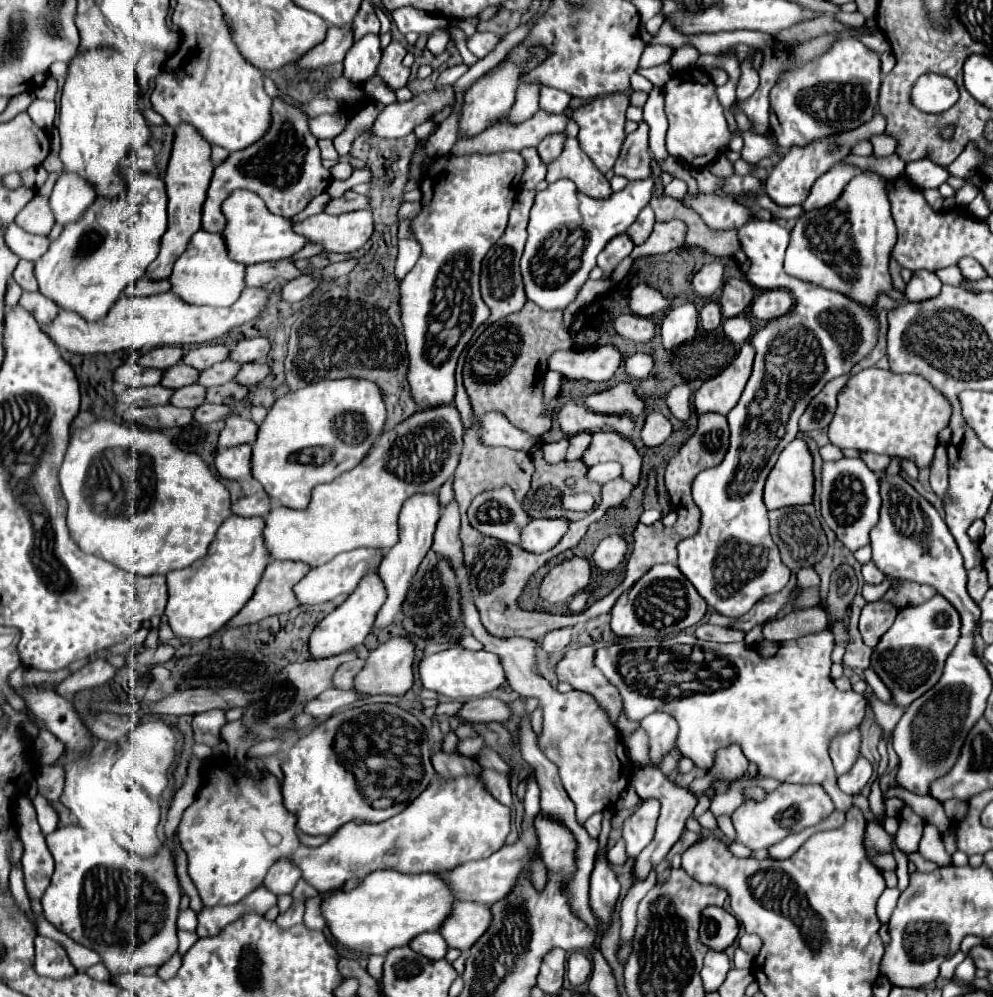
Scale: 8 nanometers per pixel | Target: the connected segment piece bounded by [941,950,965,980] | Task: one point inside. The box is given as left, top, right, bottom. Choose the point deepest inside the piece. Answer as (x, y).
(948, 968)

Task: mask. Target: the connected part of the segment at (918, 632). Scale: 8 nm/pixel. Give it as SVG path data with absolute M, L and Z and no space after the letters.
M935 594L921 606L903 608L893 626L881 636L879 644L871 654L871 668L883 680L893 696L893 704L907 708L913 700L933 688L941 674L947 656L959 640L959 614L957 610L941 596Z

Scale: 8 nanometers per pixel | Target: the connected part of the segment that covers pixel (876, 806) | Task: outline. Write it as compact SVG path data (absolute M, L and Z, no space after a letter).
M875 782L873 786L871 786L871 794L869 794L869 806L871 806L871 812L873 814L877 814L877 818L879 820L883 820L883 816L881 816L881 810L883 810L883 804L881 804L881 788L879 788L879 782Z

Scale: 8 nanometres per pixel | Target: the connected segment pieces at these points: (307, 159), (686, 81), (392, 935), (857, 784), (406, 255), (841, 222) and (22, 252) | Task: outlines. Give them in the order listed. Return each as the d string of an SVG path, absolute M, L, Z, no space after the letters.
M273 98L273 108L271 108L271 126L269 130L263 134L261 140L257 140L255 144L231 152L221 164L215 166L213 170L213 178L207 190L207 200L203 204L203 228L209 232L223 232L225 230L225 214L221 210L221 204L225 202L225 198L231 196L233 190L245 188L255 192L259 198L263 198L263 202L267 204L267 208L271 212L279 212L281 216L295 216L299 214L315 196L319 196L321 192L327 190L331 182L331 174L329 170L325 170L321 166L321 156L319 156L319 146L317 146L317 138L311 134L309 130L309 116L295 104L285 102L283 98Z
M693 68L685 74L673 74L673 78L661 90L665 96L665 114L669 120L665 140L669 154L695 168L711 164L723 152L723 148L729 146L733 134L709 74L699 68Z
M375 870L351 892L337 890L321 904L331 934L345 946L359 946L363 954L381 954L395 946L407 946L423 932L435 932L453 912L453 888L439 874L401 874Z
M857 758L857 762L853 764L853 768L849 772L845 772L843 776L839 776L839 788L845 792L845 794L859 794L861 788L869 782L873 774L873 766L867 758Z
M411 218L401 220L401 224L399 224L399 254L397 254L397 264L395 264L395 272L397 272L399 280L405 278L405 274L415 266L415 262L421 256L421 244L417 242L411 228L413 228Z
M865 172L849 182L845 194L833 206L805 212L797 220L785 256L785 270L801 280L841 290L861 304L875 306L877 292L893 294L887 264L895 240L897 230L889 212L885 178Z
M11 222L5 230L5 244L13 254L17 254L23 260L37 260L45 250L49 248L49 240L45 236L33 236L19 228L15 222Z

